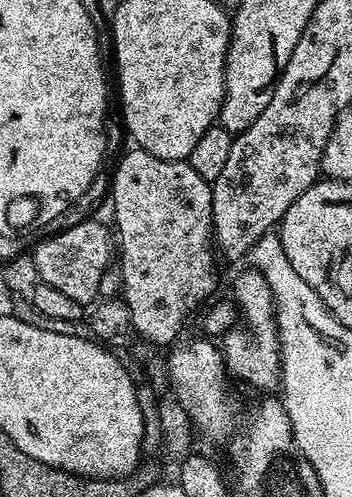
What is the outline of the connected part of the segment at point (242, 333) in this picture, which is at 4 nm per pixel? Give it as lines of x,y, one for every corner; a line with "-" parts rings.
253,268
246,271
234,282
234,297
240,318
246,326
235,325
220,338
220,349
226,359
226,369
235,379
247,382
262,392
274,392
282,381
282,352
278,340
278,322
274,318
274,297
261,272

